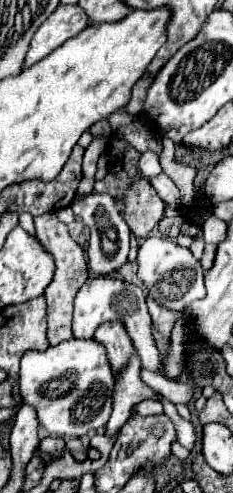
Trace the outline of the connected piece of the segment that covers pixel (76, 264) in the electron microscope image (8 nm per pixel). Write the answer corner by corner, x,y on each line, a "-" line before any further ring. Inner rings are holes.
42,214
34,218
36,224
36,238
38,242
42,242
42,246
46,246
46,250
50,250
50,254
54,254
54,278
50,282
50,286
46,288
46,302
48,302
48,342
50,346
56,346
64,340
74,338
72,336
72,302
74,302
74,292
80,290
80,286
86,282
88,278
88,264
84,258
84,250
70,238
66,224
62,224
56,214
-
76,284
76,286
74,286

